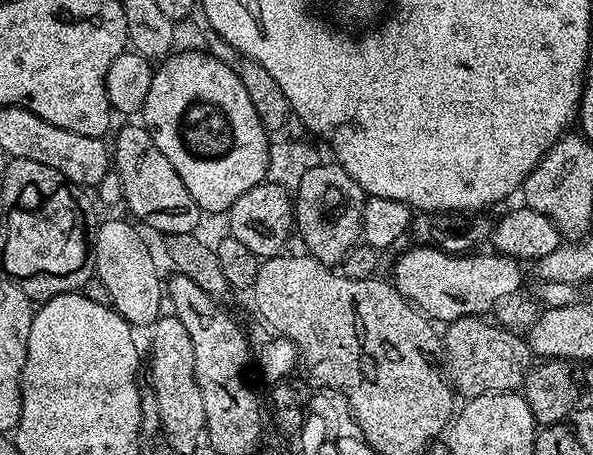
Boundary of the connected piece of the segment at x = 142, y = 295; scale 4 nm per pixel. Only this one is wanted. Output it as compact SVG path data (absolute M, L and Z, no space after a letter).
M107 219L103 224L96 226L93 231L93 258L95 260L94 274L103 282L105 289L109 289L111 306L125 322L131 324L132 328L150 328L151 324L159 318L161 308L165 303L165 287L161 282L161 276L153 269L152 258L141 241L138 226L134 222L126 223L123 219Z

